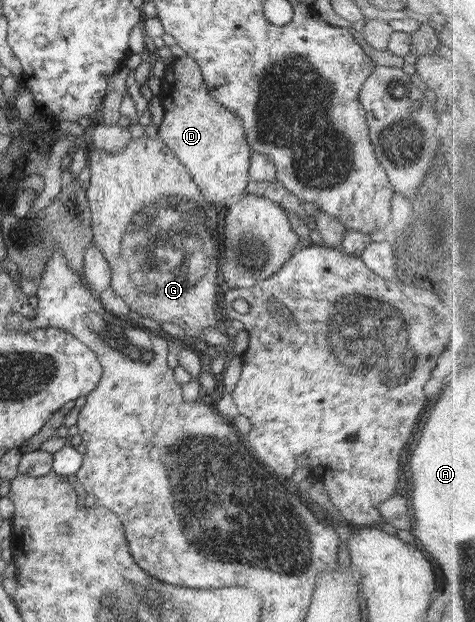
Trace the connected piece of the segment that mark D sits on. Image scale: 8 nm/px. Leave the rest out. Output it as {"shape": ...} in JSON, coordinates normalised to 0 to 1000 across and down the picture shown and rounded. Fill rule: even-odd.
{"shape":[[[404,92],[368,93],[341,124],[339,140],[333,158],[343,169],[345,190],[335,199],[331,219],[389,265],[427,317],[444,326],[465,326],[484,317],[512,314],[528,288],[526,256],[533,244],[514,215],[512,193],[440,150],[419,103]]]}

